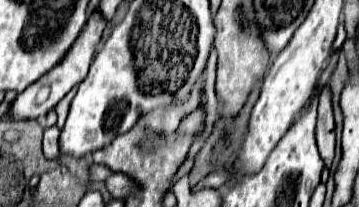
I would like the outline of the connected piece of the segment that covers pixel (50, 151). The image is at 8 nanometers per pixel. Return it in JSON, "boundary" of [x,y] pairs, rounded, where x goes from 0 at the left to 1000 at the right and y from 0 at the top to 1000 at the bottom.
{"boundary":[[[131,618],[125,628],[125,667],[120,667],[120,744],[136,773],[164,773],[170,734],[164,734],[164,618]]]}

